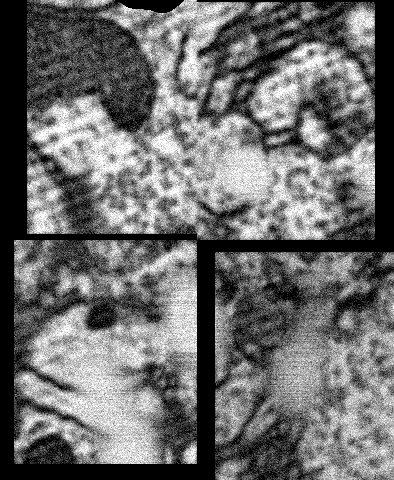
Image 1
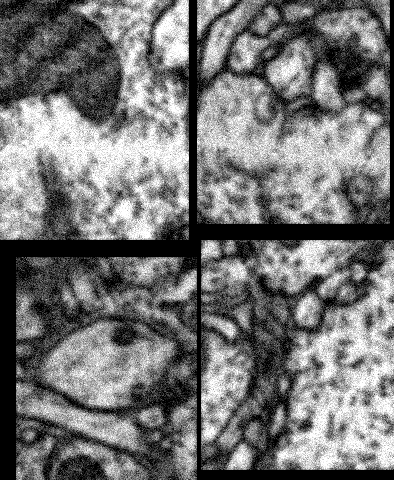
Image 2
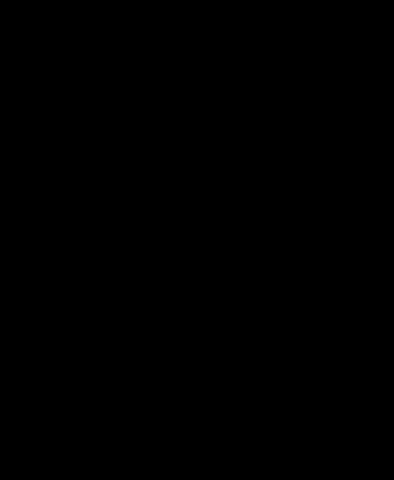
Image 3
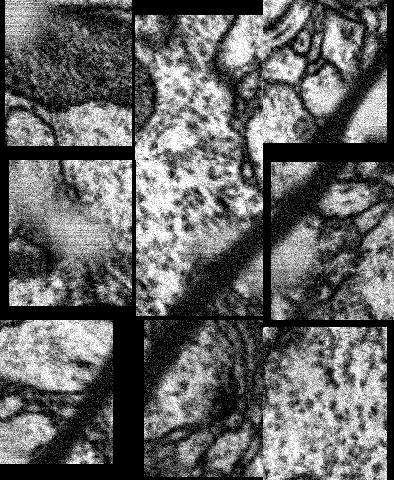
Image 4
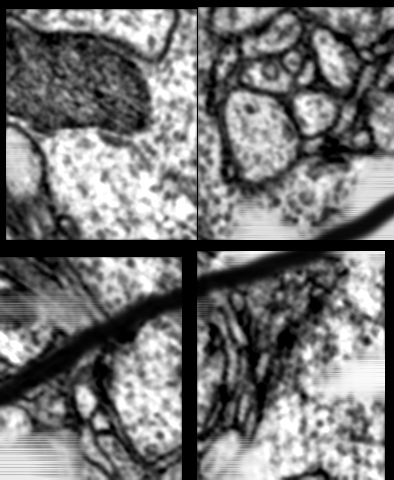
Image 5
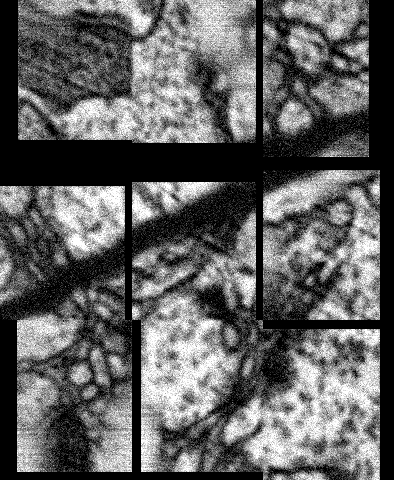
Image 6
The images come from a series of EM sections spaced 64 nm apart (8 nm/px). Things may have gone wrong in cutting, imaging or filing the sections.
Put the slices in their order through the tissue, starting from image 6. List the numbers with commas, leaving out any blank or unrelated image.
6, 5, 4, 2, 1

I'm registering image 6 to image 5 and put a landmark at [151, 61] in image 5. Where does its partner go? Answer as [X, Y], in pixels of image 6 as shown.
[135, 31]

